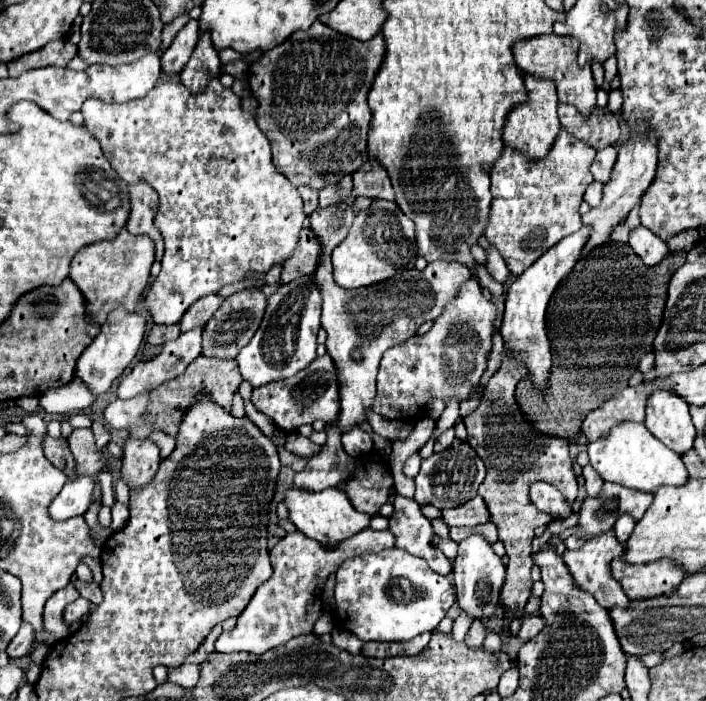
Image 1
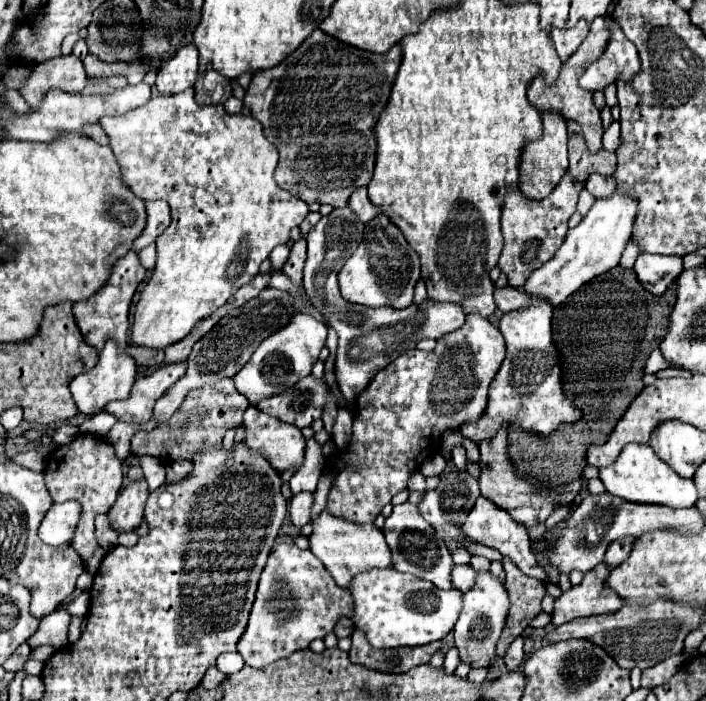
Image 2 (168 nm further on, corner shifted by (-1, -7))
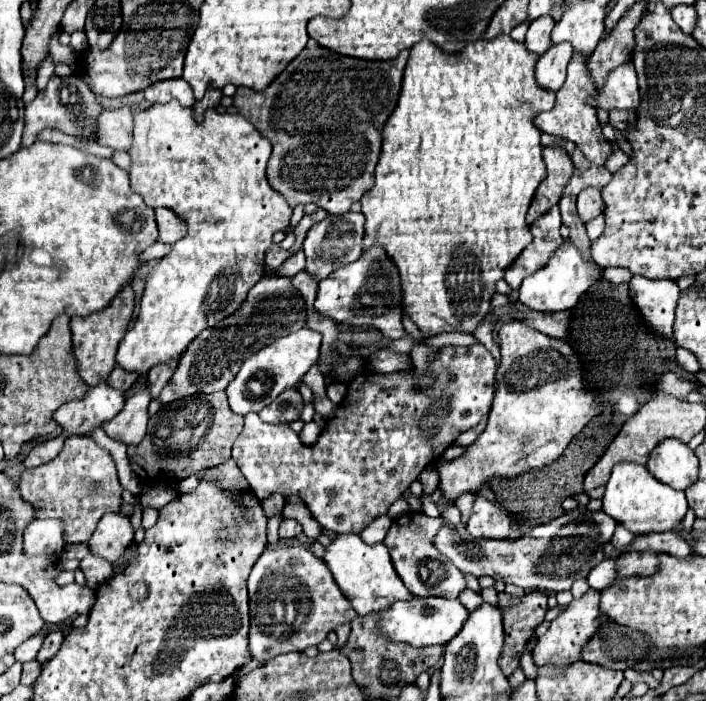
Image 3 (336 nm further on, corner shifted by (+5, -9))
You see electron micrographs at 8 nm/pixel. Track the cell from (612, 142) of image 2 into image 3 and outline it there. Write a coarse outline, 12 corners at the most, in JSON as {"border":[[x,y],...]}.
{"border":[[614,149],[606,161],[606,169],[616,173],[622,163],[628,163],[628,155]]}

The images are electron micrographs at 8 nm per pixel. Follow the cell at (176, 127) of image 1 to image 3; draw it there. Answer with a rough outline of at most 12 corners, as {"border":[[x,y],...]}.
{"border":[[178,101],[134,113],[130,185],[188,235],[120,369],[180,359],[264,277],[292,209],[270,141]]}

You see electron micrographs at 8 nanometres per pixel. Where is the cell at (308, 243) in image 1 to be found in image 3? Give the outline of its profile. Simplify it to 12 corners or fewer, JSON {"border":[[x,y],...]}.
{"border":[[296,251],[278,267],[278,275],[294,277],[306,265],[304,251]]}

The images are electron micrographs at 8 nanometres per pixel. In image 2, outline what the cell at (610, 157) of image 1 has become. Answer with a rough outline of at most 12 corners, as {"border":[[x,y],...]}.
{"border":[[594,173],[584,187],[596,199],[614,191],[614,177]]}

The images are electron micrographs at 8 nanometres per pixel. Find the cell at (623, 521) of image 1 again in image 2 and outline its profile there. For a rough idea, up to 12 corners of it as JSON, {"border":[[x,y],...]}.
{"border":[[610,543],[604,561],[608,567],[620,565],[630,553],[630,543]]}

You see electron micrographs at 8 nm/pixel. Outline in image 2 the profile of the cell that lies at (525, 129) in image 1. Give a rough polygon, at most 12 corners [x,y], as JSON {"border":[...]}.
{"border":[[542,111],[542,137],[524,145],[520,189],[544,199],[568,167],[566,121]]}

